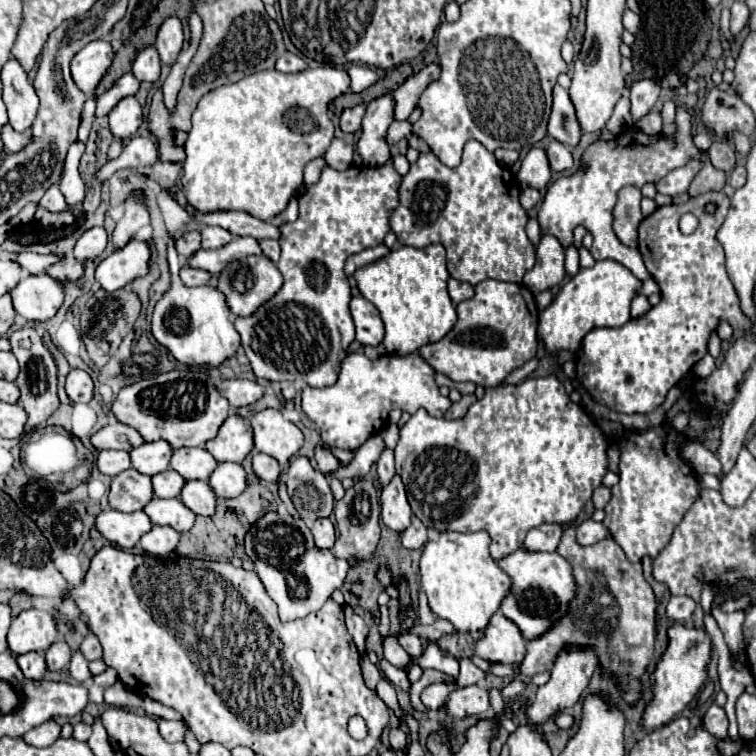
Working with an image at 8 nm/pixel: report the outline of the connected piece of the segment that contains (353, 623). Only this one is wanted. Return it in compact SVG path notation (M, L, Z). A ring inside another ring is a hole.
M344 603L344 621L346 621L346 629L352 635L356 649L360 651L360 655L364 655L366 651L366 637L368 637L368 625L364 623L364 619L360 615L354 613L354 609Z

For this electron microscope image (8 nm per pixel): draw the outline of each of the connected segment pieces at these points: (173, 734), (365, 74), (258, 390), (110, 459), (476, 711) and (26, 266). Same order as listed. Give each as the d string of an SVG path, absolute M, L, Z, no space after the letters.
M160 719L158 721L158 729L160 729L160 735L168 741L168 743L176 743L176 741L182 741L184 739L184 723L182 721L166 721L166 719Z
M350 65L346 69L346 73L350 75L350 89L354 93L362 93L366 91L370 85L374 85L378 81L378 75L372 67L368 65Z
M230 379L230 381L222 381L216 385L218 393L228 399L230 407L242 407L242 405L250 405L256 399L260 399L264 395L264 387L256 381L248 381L248 379Z
M100 451L96 465L98 465L100 473L110 475L110 477L114 477L114 475L132 467L130 455L126 451Z
M470 685L450 693L446 701L446 711L452 717L470 717L470 715L484 715L490 711L490 693L478 685Z
M18 253L14 255L14 261L24 269L24 273L40 275L44 267L56 263L56 255L38 255L38 253Z

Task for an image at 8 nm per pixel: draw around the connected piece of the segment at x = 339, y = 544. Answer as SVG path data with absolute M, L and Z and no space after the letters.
M362 479L356 481L354 487L350 487L344 495L344 499L336 501L334 505L334 519L336 519L336 543L332 547L332 553L336 559L356 559L356 563L362 561L370 561L376 553L378 541L380 541L380 525L378 525L378 517L380 517L380 505L378 505L378 497L376 497L376 489L372 487L370 481Z

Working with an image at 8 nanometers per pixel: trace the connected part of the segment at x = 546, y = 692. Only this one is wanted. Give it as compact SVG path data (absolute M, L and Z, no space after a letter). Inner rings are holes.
M566 649L558 655L556 663L554 663L554 669L550 671L552 677L546 685L538 687L536 691L536 699L528 703L528 707L524 709L524 715L526 715L526 721L530 725L542 725L546 723L556 711L562 711L562 709L568 709L568 707L574 707L576 701L582 697L582 693L586 691L588 683L590 683L590 677L596 669L596 655L592 649Z

